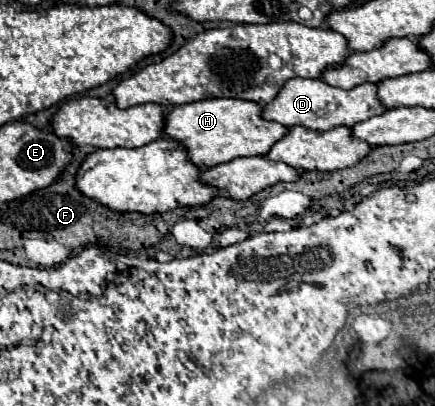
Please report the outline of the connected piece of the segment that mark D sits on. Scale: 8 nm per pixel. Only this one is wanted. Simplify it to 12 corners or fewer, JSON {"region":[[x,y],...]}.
{"region":[[293,77],[263,117],[285,127],[353,127],[387,107],[375,83],[345,91]]}

